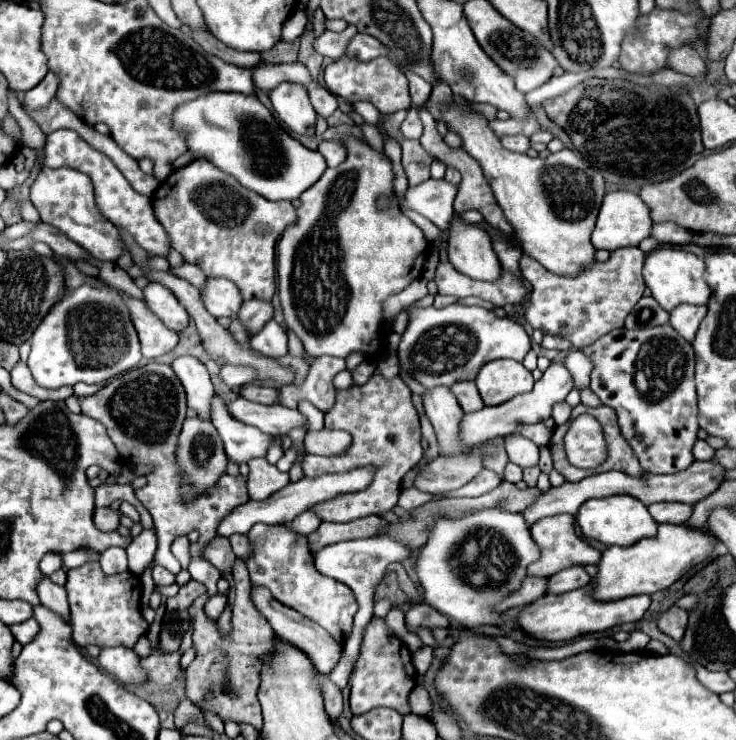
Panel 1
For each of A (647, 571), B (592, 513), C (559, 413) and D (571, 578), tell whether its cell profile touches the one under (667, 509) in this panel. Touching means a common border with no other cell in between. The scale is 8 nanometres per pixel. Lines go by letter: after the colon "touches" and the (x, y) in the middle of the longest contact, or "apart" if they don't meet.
A: touches (672, 523)
B: touches (651, 515)
C: apart
D: apart

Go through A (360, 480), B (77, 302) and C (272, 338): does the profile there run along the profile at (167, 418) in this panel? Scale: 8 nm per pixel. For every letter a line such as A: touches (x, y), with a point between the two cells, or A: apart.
A: touches (228, 514)
B: touches (122, 372)
C: apart

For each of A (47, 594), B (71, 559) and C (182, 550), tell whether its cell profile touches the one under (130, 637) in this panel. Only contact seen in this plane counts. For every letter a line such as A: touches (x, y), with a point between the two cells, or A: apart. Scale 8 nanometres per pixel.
A: touches (68, 604)
B: touches (82, 564)
C: apart

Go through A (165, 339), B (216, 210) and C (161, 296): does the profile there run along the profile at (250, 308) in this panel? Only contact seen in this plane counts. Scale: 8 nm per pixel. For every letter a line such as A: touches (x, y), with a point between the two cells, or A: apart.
A: apart
B: touches (258, 299)
C: apart

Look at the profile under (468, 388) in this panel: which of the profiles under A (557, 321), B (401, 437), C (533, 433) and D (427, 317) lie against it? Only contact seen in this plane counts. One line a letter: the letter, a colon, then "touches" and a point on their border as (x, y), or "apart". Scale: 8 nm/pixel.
A: apart
B: apart
C: apart
D: touches (460, 381)

